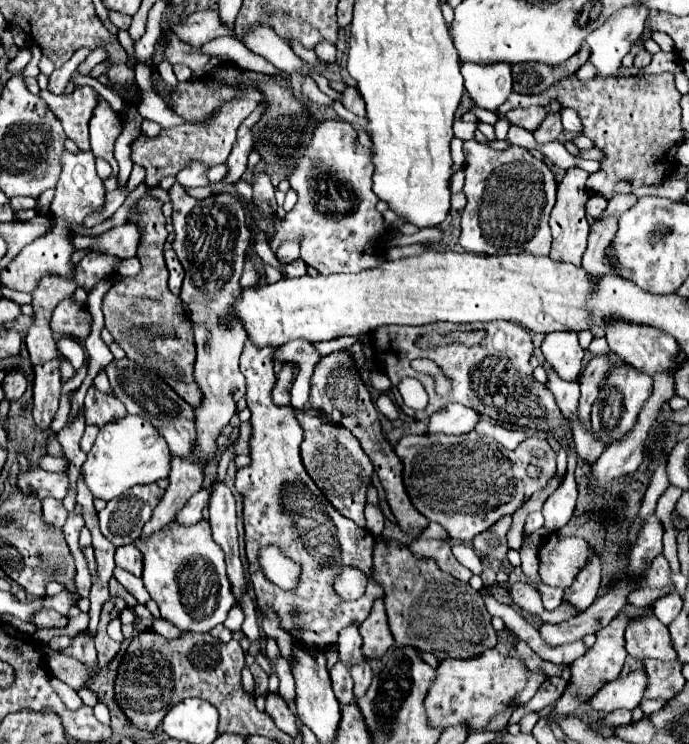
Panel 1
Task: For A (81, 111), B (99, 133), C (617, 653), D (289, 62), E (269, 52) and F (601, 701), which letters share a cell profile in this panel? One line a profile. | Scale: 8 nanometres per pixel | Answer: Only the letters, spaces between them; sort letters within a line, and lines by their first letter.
A
B
C
D E
F

